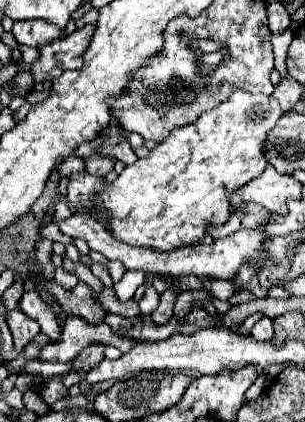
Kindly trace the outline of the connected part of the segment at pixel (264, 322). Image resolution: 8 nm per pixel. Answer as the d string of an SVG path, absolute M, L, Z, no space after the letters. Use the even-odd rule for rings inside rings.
M262 318L262 320L258 320L256 322L256 326L252 328L252 338L254 340L262 340L262 342L268 342L270 338L272 338L272 334L274 334L274 330L272 330L272 320L270 318Z

